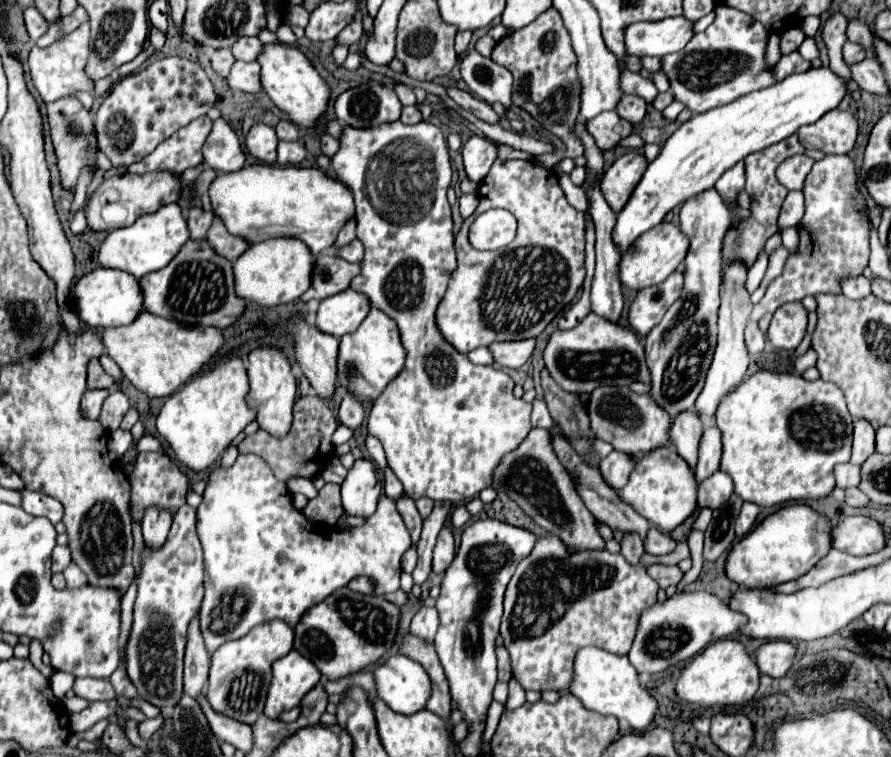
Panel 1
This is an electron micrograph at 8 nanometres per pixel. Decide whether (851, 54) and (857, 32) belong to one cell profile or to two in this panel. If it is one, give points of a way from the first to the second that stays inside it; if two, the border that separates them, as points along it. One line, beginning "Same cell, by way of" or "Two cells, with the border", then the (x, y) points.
Two cells, with the border (848, 42), (853, 42), (854, 44), (862, 45), (866, 49), (866, 52), (870, 54)

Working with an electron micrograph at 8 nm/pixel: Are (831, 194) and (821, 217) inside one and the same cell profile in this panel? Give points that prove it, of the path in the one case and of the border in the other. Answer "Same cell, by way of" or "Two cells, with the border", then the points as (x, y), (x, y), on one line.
Same cell, by way of (826, 206)

